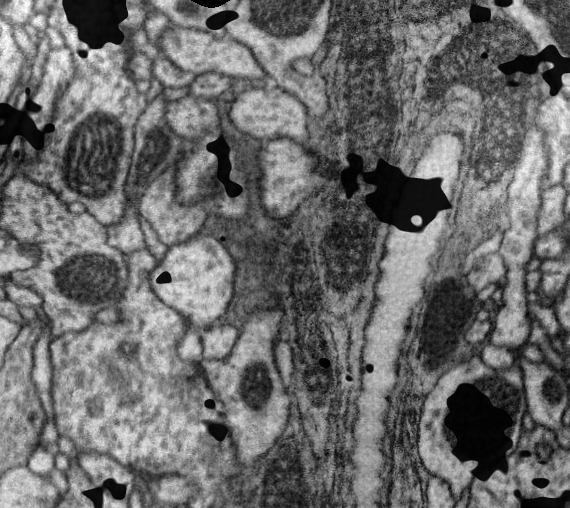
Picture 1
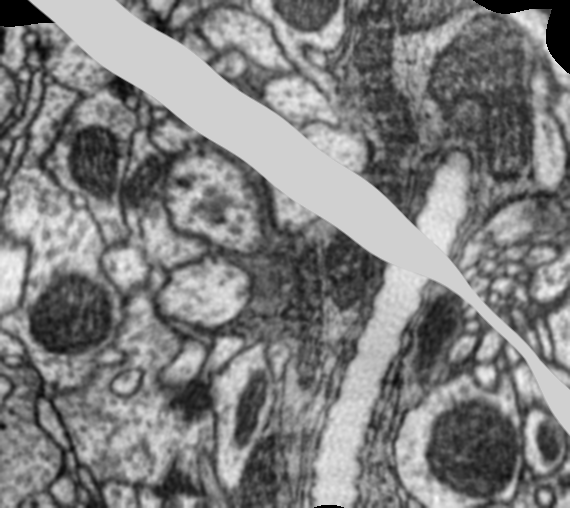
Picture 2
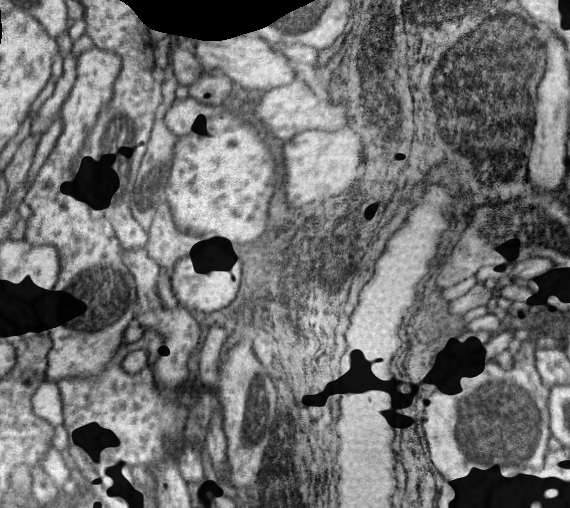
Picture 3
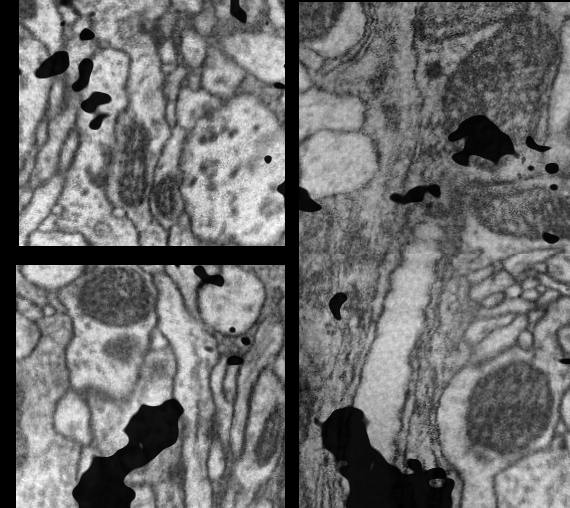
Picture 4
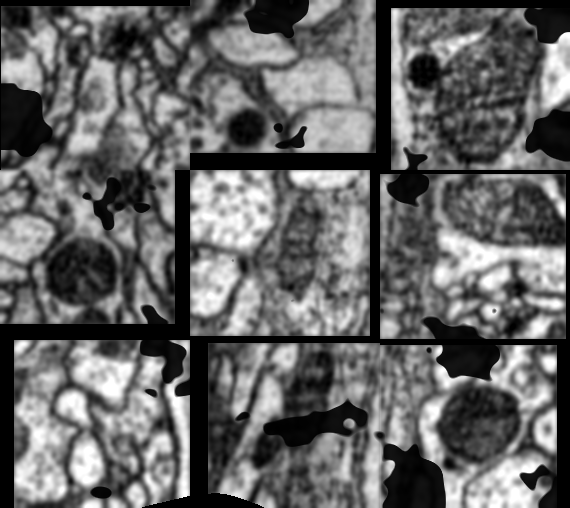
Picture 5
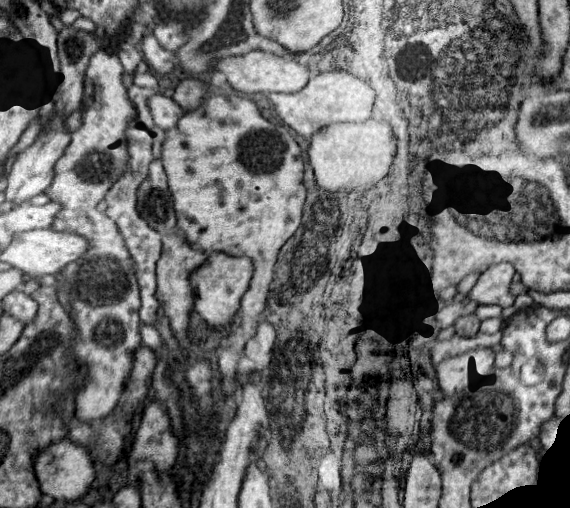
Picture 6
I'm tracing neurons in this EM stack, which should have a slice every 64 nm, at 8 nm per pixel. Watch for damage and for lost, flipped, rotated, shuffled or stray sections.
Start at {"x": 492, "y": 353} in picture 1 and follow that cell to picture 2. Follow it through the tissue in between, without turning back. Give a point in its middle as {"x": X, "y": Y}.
{"x": 488, "y": 377}

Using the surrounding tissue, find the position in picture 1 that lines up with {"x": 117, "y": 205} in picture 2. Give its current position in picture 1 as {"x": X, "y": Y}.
{"x": 118, "y": 202}

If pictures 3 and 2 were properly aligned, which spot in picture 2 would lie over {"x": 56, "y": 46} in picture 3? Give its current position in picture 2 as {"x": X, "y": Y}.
{"x": 21, "y": 86}

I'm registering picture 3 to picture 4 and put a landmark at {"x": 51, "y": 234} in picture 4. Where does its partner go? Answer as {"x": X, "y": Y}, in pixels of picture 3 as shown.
{"x": 25, "y": 247}

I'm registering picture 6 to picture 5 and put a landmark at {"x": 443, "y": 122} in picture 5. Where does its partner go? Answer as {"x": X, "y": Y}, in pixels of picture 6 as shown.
{"x": 434, "y": 115}

